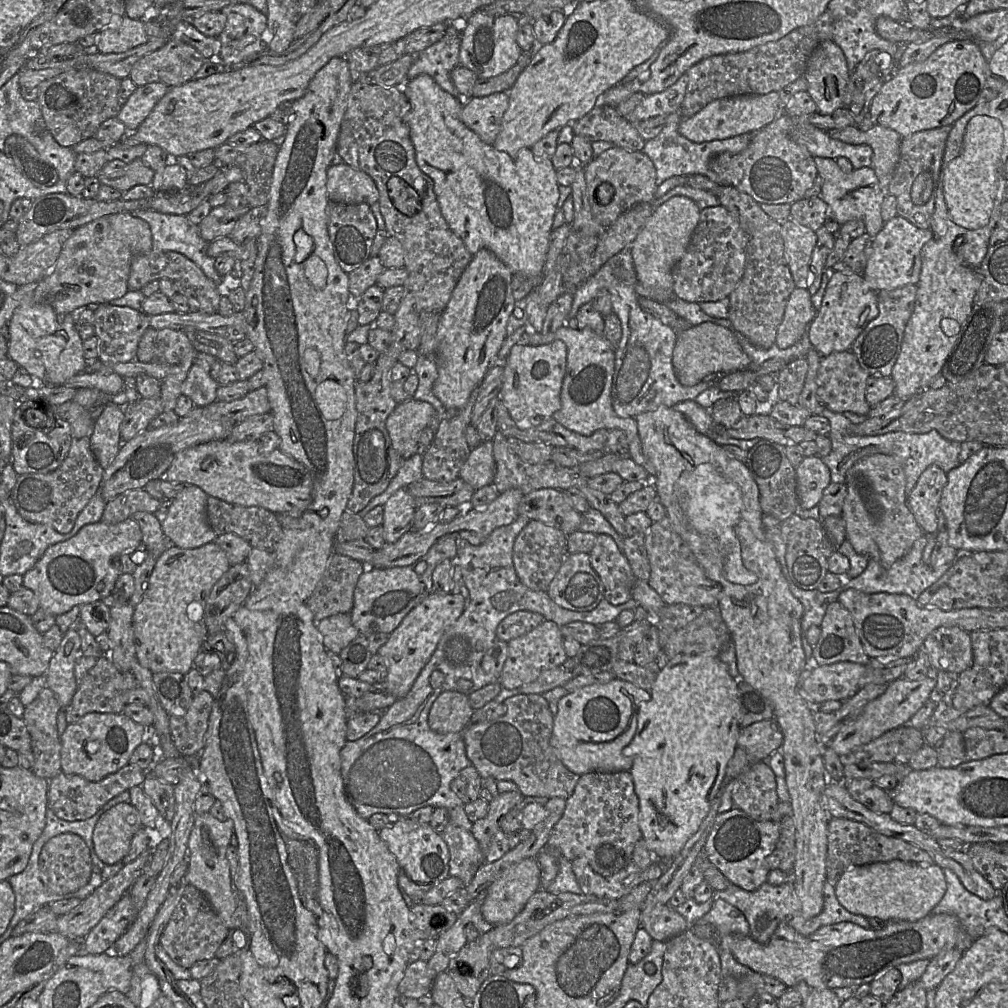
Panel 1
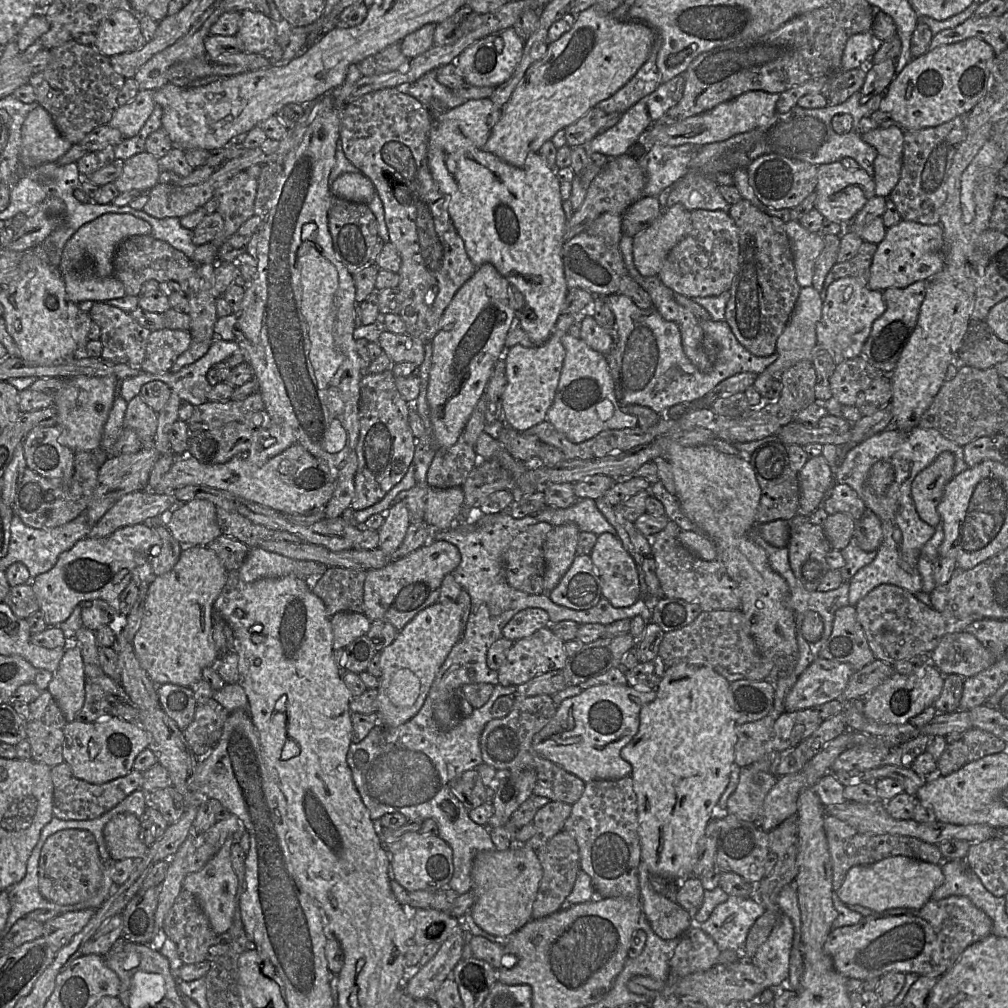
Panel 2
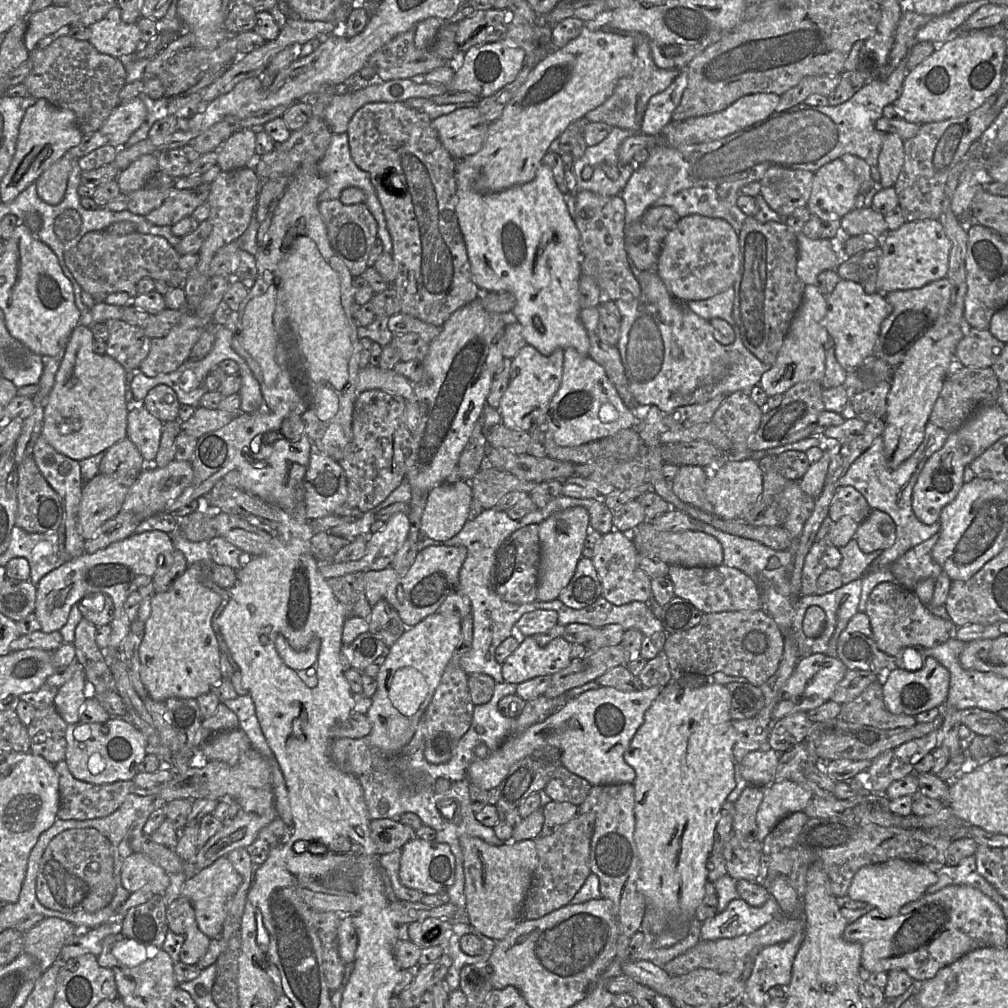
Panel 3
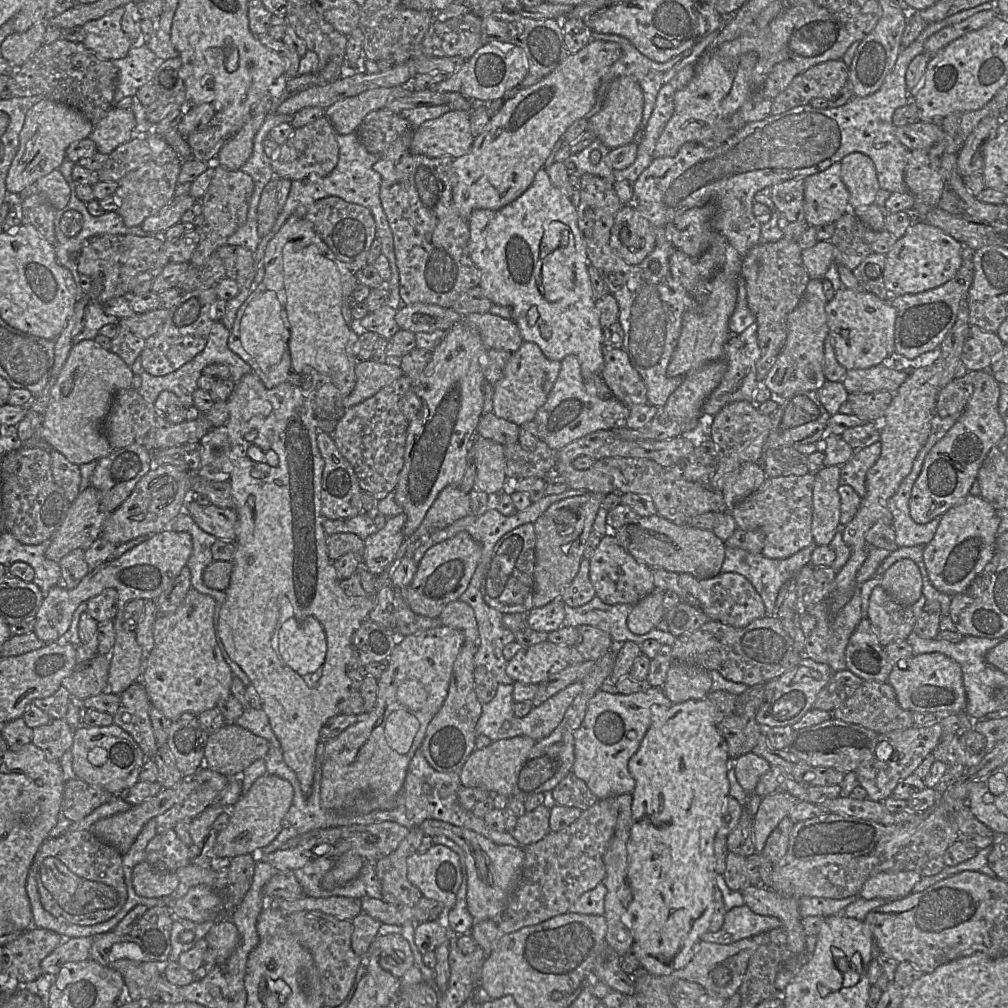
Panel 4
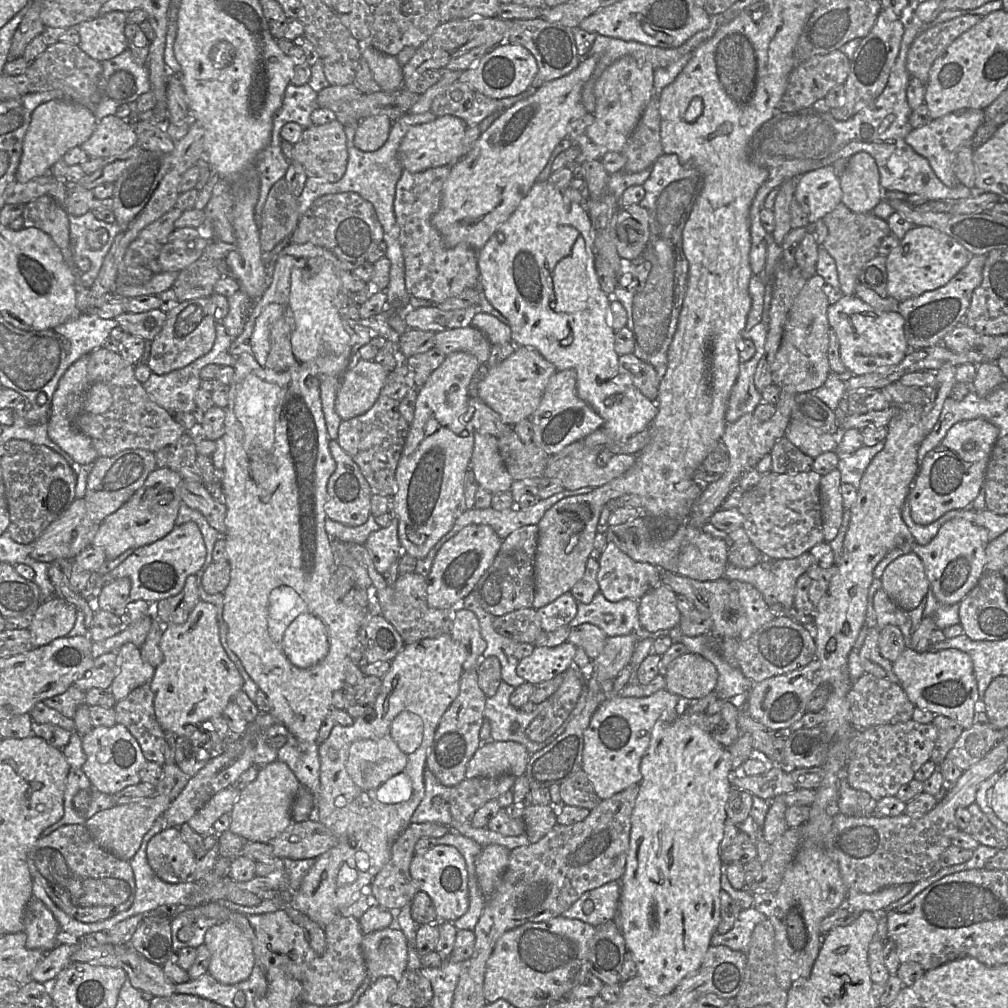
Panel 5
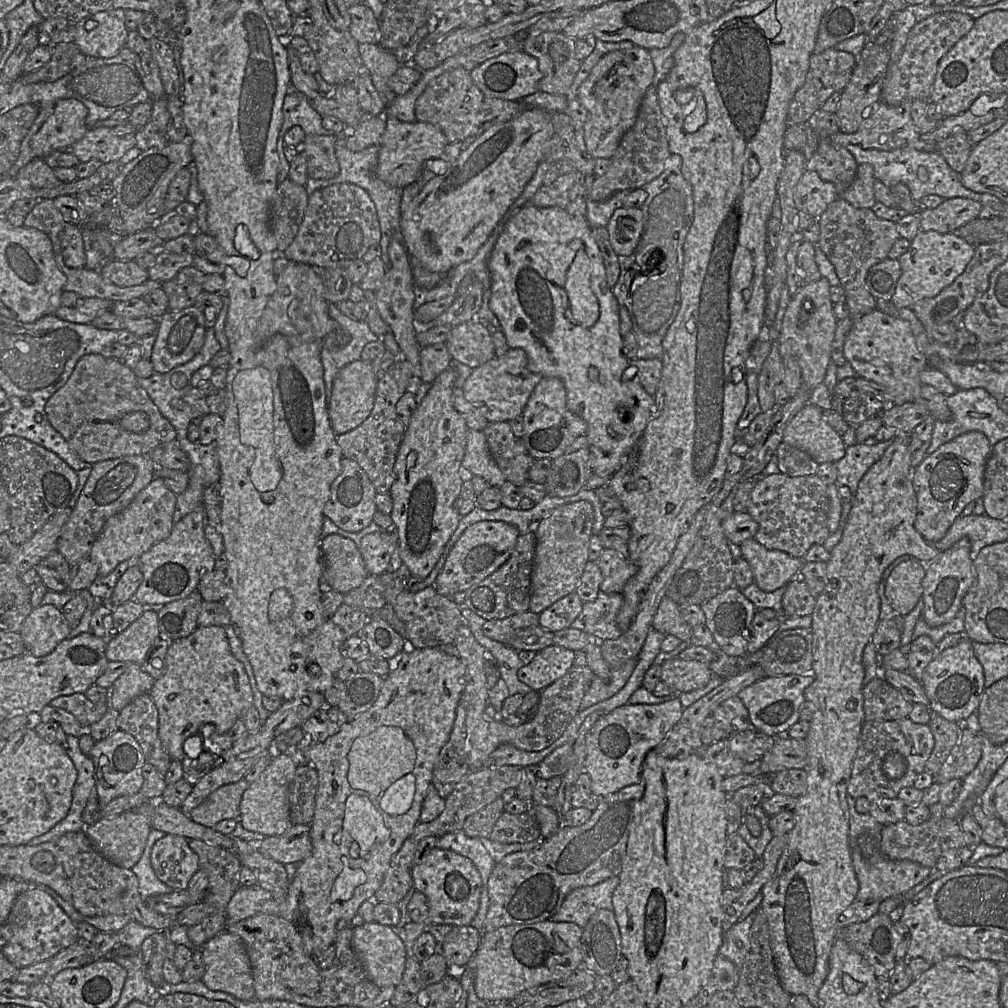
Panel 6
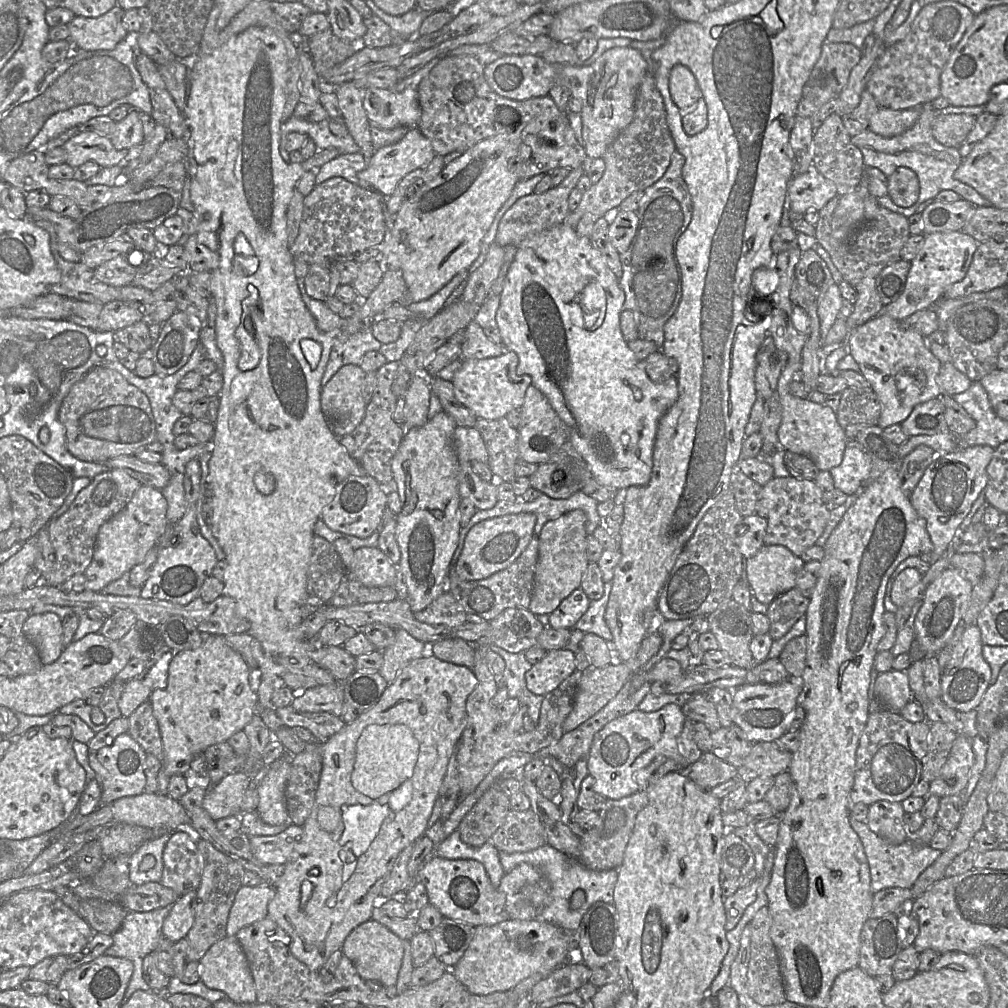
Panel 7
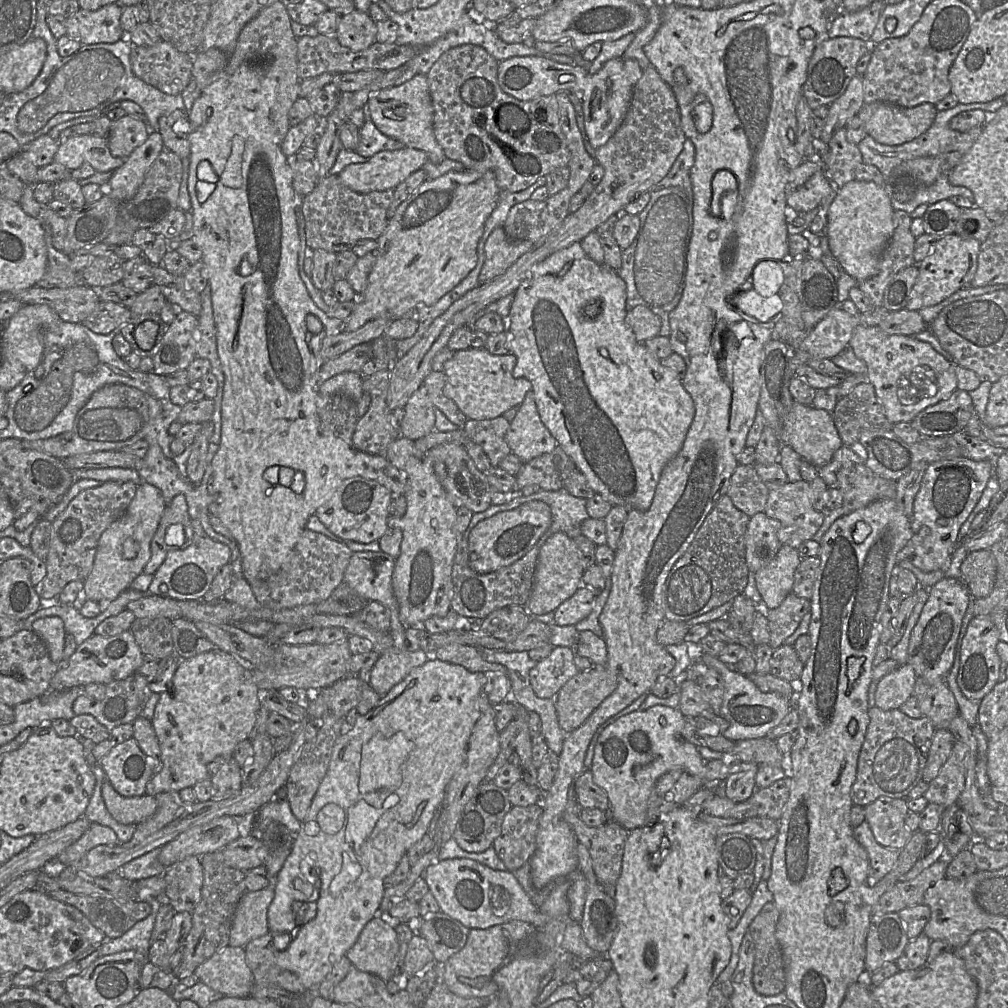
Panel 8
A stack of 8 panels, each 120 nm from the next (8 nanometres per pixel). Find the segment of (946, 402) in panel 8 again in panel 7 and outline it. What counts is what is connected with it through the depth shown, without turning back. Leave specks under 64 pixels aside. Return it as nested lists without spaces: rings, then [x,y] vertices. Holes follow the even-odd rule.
[[[939,398],[916,405],[900,425],[908,436],[936,435],[950,432],[945,420],[945,405]]]

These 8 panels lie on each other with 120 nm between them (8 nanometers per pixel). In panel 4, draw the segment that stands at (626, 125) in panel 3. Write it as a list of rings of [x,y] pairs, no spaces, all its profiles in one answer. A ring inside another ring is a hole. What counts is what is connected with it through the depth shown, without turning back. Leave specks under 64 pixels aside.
[[[592,31],[592,40],[611,41],[619,44],[621,48],[621,56],[615,63],[613,63],[609,67],[608,71],[602,77],[600,85],[597,89],[597,101],[595,105],[592,107],[592,109],[583,118],[589,120],[602,109],[603,102],[608,90],[608,85],[615,78],[620,76],[628,76],[639,83],[643,92],[644,107],[640,129],[644,130],[653,111],[656,97],[660,88],[667,82],[669,82],[682,68],[684,68],[687,65],[694,65],[703,56],[703,54],[712,47],[712,43],[717,33],[718,32],[712,32],[711,34],[703,38],[701,41],[693,45],[691,48],[671,58],[667,62],[658,63],[647,58],[628,39],[622,36]]]

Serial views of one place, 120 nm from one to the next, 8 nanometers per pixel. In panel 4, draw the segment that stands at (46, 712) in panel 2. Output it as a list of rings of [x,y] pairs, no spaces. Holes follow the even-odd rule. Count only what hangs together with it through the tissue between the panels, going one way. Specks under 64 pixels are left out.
[[[53,719],[50,723],[32,729],[32,743],[50,760],[59,761],[71,749],[74,730],[65,719]]]

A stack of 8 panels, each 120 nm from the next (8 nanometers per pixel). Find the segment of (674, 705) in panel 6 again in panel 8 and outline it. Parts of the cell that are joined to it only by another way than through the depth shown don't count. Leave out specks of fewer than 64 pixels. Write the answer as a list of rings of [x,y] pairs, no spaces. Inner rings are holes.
[[[656,705],[644,711],[635,711],[620,717],[601,733],[594,748],[594,757],[590,769],[593,774],[593,781],[608,796],[610,819],[616,821],[628,831],[646,825],[648,798],[660,776],[672,770],[686,771],[699,777],[705,776],[706,762],[701,757],[698,747],[681,735],[685,724],[684,719],[685,716],[678,707]]]

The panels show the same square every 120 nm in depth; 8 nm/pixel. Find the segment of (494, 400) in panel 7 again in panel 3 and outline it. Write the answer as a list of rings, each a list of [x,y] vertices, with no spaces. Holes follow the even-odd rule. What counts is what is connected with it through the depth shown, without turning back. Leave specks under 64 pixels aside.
[[[529,344],[520,349],[512,358],[509,384],[498,407],[502,423],[506,427],[525,432],[544,427],[548,406],[561,383],[563,363],[562,348],[556,349],[548,356],[541,354]]]

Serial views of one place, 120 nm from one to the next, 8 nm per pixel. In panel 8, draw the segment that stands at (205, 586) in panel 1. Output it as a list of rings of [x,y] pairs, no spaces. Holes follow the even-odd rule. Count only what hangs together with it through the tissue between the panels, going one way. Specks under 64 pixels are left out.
[[[217,648],[180,662],[171,688],[160,693],[151,720],[161,750],[162,769],[148,781],[146,794],[179,792],[210,779],[208,764],[218,757],[230,758],[240,741],[251,738],[262,695],[251,680],[251,671],[235,656]]]

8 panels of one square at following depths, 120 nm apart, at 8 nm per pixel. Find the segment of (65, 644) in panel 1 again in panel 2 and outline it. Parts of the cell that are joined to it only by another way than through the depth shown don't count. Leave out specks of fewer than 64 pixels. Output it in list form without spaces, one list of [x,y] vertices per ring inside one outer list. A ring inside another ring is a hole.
[[[67,641],[68,647],[47,690],[63,712],[67,722],[75,721],[85,700],[85,672],[80,648]]]

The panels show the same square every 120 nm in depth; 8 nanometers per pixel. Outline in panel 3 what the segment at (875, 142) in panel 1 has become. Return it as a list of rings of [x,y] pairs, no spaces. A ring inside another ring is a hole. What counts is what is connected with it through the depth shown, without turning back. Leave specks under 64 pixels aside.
[[[885,132],[882,149],[878,157],[880,185],[882,188],[893,187],[904,165],[904,141],[896,133]]]

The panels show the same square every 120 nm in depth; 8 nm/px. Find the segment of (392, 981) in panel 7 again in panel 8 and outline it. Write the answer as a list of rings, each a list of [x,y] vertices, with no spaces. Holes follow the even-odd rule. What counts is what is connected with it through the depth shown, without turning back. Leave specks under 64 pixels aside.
[[[373,917],[345,956],[359,971],[388,982],[397,972],[398,950],[395,929],[380,918]]]

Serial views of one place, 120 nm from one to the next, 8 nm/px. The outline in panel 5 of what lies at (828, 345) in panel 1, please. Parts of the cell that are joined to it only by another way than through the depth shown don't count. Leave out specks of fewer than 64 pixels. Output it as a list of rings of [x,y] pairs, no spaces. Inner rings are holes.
[[[843,295],[836,303],[830,304],[827,317],[830,328],[839,341],[841,361],[853,376],[897,365],[910,350],[904,334],[902,315],[878,310],[856,295]]]

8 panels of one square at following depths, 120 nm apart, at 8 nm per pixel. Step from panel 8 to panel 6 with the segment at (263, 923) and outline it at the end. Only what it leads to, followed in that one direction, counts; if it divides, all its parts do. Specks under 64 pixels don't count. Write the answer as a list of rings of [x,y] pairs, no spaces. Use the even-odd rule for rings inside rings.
[[[239,887],[227,905],[227,925],[260,913],[261,904],[271,898],[271,893],[261,887]]]

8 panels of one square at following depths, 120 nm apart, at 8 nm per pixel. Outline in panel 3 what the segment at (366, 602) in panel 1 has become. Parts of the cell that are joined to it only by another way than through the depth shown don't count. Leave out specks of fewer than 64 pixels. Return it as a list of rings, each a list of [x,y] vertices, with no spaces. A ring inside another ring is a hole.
[[[431,545],[418,551],[413,564],[405,572],[397,572],[391,566],[382,570],[364,572],[364,586],[369,604],[387,600],[398,612],[404,625],[409,628],[428,615],[436,613],[448,595],[456,592],[459,572],[467,556],[466,547]]]

